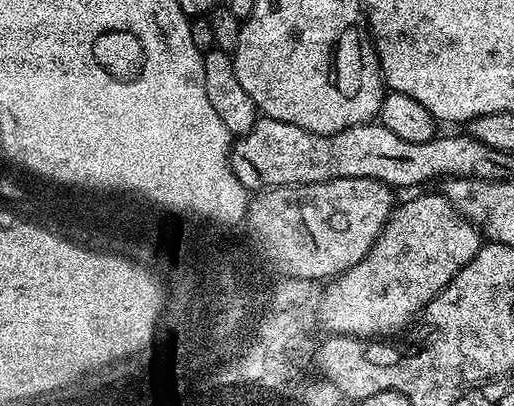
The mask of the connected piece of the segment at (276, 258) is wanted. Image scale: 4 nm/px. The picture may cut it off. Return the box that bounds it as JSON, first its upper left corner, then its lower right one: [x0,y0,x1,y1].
[245,178,396,282]

